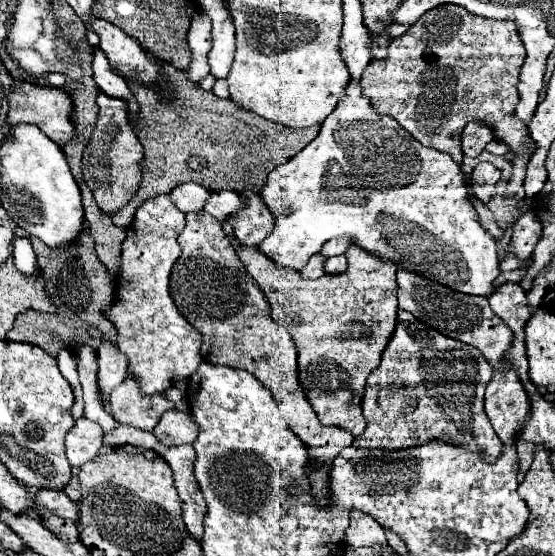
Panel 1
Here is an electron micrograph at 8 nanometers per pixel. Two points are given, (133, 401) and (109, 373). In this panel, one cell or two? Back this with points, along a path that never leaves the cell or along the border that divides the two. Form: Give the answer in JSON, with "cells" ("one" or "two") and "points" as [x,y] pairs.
{"cells":"two","points":[[111,413],[112,406],[110,403],[110,395],[114,392],[114,389],[117,389],[118,385],[121,385],[129,376]]}

